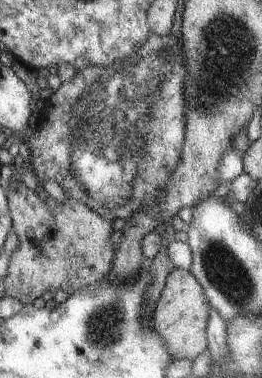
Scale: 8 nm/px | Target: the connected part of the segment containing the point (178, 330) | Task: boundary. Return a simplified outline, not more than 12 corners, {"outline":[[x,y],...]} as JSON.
{"outline":[[189,270],[169,271],[150,321],[173,359],[206,352],[209,308]]}

